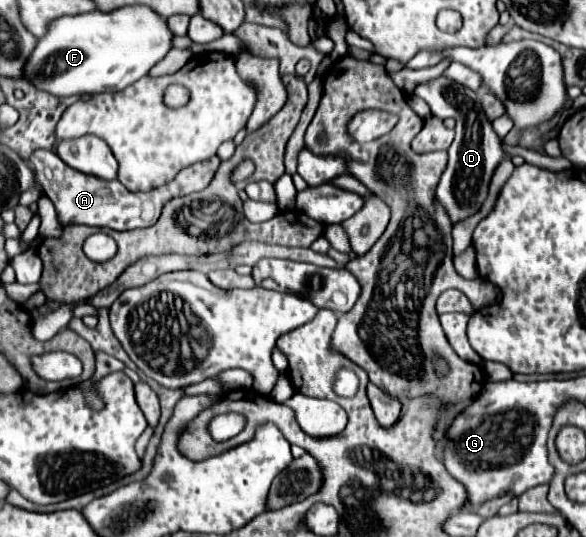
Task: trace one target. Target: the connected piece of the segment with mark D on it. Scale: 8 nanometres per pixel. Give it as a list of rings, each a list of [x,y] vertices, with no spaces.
[[[446,76],[422,82],[414,88],[414,96],[426,100],[432,114],[442,120],[442,116],[452,116],[456,120],[456,138],[452,146],[448,148],[448,168],[444,170],[440,184],[436,188],[436,198],[440,204],[448,210],[452,222],[458,222],[460,218],[472,216],[482,202],[488,196],[488,184],[490,178],[502,158],[508,158],[508,154],[500,146],[500,138],[496,136],[492,122],[486,118],[478,94],[458,82],[452,82]]]

